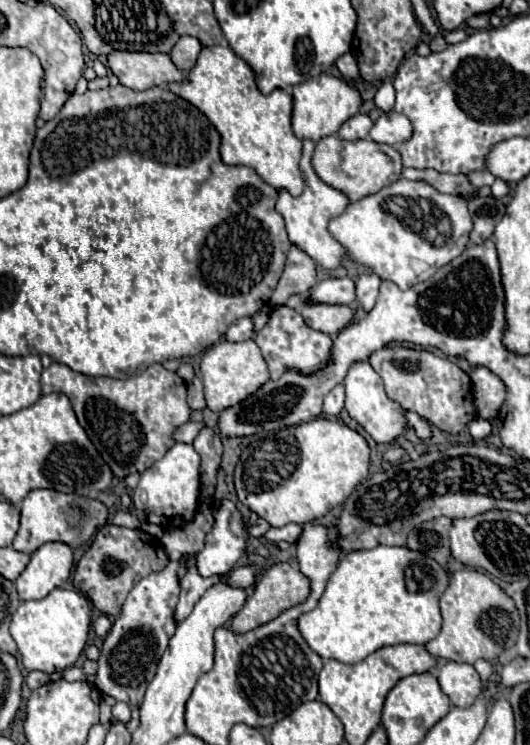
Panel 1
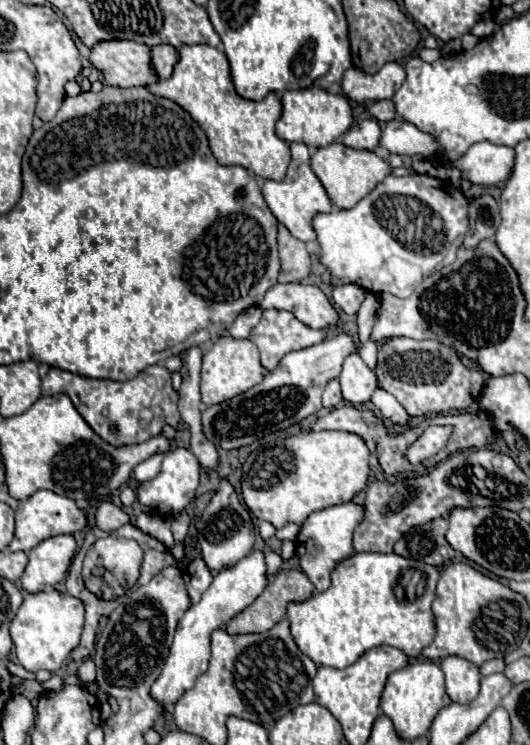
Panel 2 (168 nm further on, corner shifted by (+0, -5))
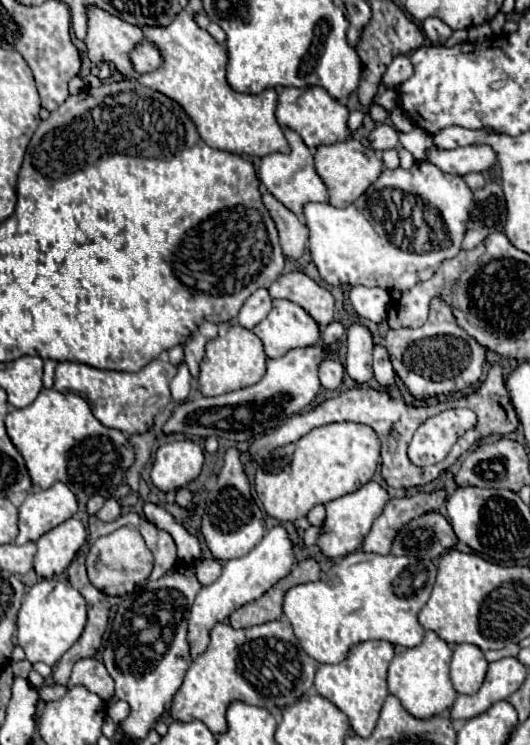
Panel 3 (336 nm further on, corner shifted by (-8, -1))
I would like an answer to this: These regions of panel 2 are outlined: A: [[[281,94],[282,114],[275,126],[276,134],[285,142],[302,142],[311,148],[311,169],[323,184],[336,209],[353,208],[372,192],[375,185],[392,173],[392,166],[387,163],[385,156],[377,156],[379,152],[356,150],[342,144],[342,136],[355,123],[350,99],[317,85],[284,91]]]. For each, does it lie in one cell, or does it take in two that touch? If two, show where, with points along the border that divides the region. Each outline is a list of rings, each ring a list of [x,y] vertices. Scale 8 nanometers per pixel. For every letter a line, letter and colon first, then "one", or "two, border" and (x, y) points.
A: two, border (340, 140), (338, 139), (312, 150)

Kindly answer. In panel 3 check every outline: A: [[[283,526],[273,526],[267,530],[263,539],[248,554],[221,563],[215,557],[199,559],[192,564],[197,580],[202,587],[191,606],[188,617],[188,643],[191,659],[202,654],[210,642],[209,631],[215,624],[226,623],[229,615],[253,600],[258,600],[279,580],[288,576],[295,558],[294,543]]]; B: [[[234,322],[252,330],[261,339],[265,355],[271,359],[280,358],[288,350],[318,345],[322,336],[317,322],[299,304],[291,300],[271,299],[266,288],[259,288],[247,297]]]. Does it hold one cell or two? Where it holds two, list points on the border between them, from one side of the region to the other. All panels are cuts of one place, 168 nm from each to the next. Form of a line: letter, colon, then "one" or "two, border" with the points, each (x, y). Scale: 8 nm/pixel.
A: two, border (222, 563), (220, 574), (211, 583), (202, 586)
B: two, border (272, 299), (271, 309), (251, 329)

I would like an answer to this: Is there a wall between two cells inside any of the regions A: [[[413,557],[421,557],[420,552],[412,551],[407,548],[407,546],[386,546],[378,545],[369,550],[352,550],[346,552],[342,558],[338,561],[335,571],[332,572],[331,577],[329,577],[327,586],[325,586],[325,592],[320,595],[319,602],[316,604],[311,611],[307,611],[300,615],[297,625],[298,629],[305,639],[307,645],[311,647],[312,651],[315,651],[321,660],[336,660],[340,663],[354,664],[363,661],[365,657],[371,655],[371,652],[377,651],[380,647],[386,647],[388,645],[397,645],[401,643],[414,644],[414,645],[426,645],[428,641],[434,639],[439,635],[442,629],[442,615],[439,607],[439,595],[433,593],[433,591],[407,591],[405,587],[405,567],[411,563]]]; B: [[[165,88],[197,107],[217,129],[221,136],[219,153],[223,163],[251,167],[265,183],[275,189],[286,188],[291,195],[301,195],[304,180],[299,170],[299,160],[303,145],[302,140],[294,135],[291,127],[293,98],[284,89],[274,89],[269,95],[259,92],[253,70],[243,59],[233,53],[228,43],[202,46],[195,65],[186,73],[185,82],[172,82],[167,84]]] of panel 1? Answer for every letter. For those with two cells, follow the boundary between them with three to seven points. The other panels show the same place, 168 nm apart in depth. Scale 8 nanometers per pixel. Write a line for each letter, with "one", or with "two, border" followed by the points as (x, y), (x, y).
A: one
B: one

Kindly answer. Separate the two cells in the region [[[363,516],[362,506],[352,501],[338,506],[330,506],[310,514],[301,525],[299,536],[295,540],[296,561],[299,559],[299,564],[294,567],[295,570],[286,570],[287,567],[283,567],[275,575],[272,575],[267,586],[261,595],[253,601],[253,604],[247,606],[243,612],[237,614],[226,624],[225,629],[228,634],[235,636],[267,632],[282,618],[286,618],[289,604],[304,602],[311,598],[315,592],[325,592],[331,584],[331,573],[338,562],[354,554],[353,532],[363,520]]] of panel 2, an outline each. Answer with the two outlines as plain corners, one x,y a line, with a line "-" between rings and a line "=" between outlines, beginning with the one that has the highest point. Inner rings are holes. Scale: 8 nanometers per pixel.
351,501
313,512
301,525
299,536
295,540
296,561
299,559
299,564
296,566
311,580
316,593
325,592
329,588
331,573
333,573
338,562
354,554
353,532
363,520
363,516
364,509
362,506
=
283,567
275,575
269,578
267,586
263,589
261,595
253,601
253,604
247,606
243,612
237,614
228,624
226,631
231,636
251,633
267,632
273,628
282,618
286,618
288,605
291,603
304,602
313,596
315,589
311,580
301,569
294,567
295,570
286,570

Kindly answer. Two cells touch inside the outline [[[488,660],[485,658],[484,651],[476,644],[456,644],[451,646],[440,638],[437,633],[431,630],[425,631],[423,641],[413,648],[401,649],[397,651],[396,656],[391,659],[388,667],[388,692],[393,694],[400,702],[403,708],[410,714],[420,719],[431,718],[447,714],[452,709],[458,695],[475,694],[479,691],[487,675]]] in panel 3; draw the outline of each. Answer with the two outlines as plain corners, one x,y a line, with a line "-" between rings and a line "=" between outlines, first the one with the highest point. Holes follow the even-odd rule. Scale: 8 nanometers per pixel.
431,630
425,631
423,641
413,648
401,649
391,659
388,667
388,692
393,694
403,708
420,719
447,714
457,699
458,692
450,679
453,646
=
476,644
453,646
450,679
458,695
475,694
487,675
488,660

